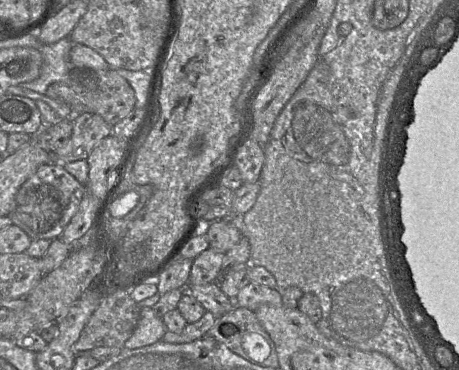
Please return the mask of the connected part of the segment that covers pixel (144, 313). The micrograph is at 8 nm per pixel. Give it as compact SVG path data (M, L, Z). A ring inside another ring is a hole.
M141 307L140 318L131 337L125 342L124 348L136 349L148 346L163 339L166 327L150 307Z

